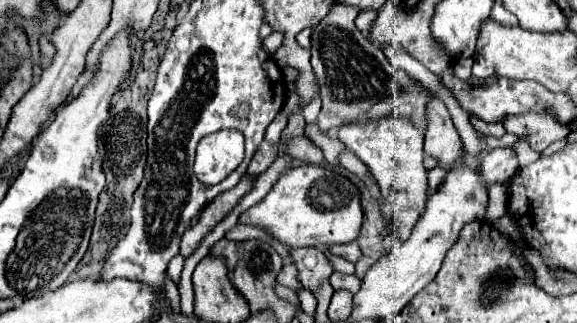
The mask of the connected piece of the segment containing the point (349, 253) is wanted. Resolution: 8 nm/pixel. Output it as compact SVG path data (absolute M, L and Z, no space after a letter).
M356 241L344 243L344 245L330 245L328 251L330 251L332 255L344 257L344 259L348 259L348 261L352 261L352 263L356 263L356 261L360 259L360 255L362 255L362 251L360 251L360 247L358 247Z

